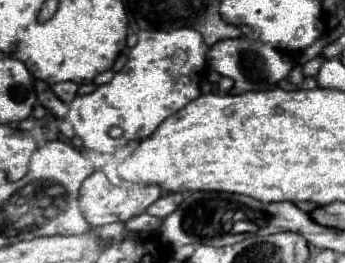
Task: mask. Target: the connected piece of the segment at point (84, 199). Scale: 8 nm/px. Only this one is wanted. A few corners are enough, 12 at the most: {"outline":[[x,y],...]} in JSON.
{"outline":[[102,171],[80,191],[92,227],[128,221],[162,195],[154,183],[128,189]]}

